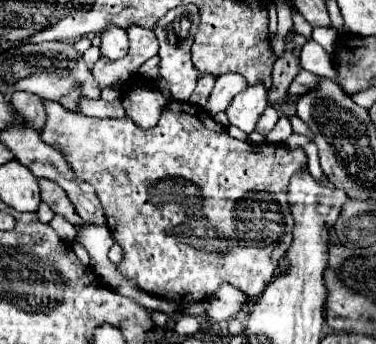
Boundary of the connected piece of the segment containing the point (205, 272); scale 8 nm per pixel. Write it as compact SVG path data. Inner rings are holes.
M44 100L44 108L46 108L46 124L44 124L40 136L46 144L50 144L52 148L56 148L64 154L66 162L72 166L72 172L76 174L78 180L84 180L84 182L94 186L94 190L96 190L96 194L102 202L102 208L104 208L108 228L110 228L114 240L124 250L124 258L122 258L120 264L116 264L116 268L128 280L134 280L142 290L146 290L154 296L174 300L174 302L184 304L184 306L188 306L192 300L204 300L204 298L212 296L216 292L216 288L220 286L220 282L228 282L236 288L242 288L242 292L246 292L250 298L262 294L262 288L266 288L266 284L274 278L274 272L278 270L278 260L284 256L284 252L292 244L292 222L294 222L294 218L290 216L290 204L286 200L286 188L290 184L290 178L296 172L300 172L302 168L308 166L308 156L302 148L288 150L282 144L250 144L250 142L236 140L236 138L228 136L226 128L222 128L222 124L218 124L210 114L206 114L204 108L198 108L190 102L176 102L176 100L168 102L166 108L162 110L162 116L160 116L158 124L150 130L138 128L128 116L124 116L124 118L104 118L104 120L90 118L82 112L70 112L68 108L62 108L62 104L58 104L54 100ZM254 188L278 188L278 190L268 192L268 190L254 190ZM230 262L232 262L232 266L236 266L238 276L250 276L250 278L230 278Z

